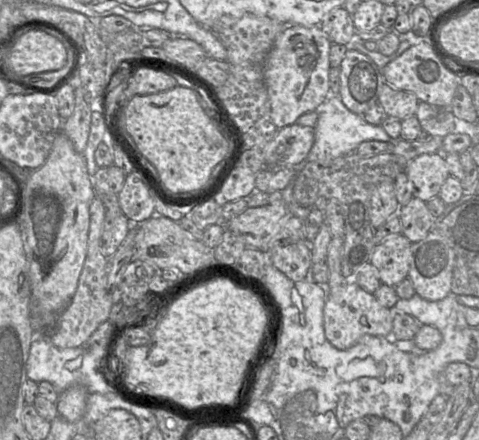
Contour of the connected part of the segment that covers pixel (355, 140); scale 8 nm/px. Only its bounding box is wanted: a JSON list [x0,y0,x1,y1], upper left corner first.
[302,94,392,165]

